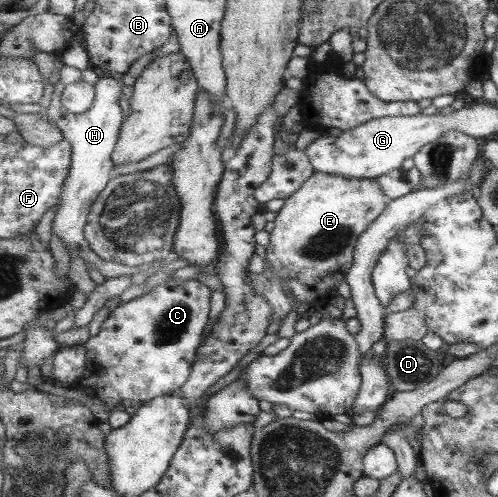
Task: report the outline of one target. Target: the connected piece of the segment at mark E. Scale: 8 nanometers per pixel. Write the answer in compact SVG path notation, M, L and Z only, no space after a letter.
M317 171L298 193L286 200L274 221L276 227L270 234L270 243L266 248L265 261L268 269L265 268L262 273L250 272L250 282L272 305L273 323L289 318L291 313L291 298L287 298L285 291L281 288L281 280L290 289L296 306L305 302L319 309L321 306L332 304L333 288L336 289L341 281L347 283L347 272L354 266L355 249L361 234L365 233L386 211L389 203L390 200L386 198L381 185L375 179L347 179L347 177L327 175Z

